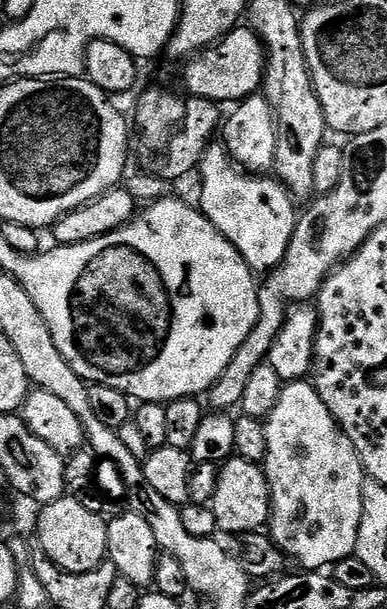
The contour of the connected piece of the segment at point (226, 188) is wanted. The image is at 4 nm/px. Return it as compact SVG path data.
M214 142L209 145L205 155L200 157L201 168L201 204L199 210L239 250L239 254L249 263L250 268L257 274L268 274L280 267L288 254L289 244L297 230L299 211L295 205L295 197L289 193L289 189L276 178L270 178L265 174L254 174L245 171L229 156L229 149L224 143Z

